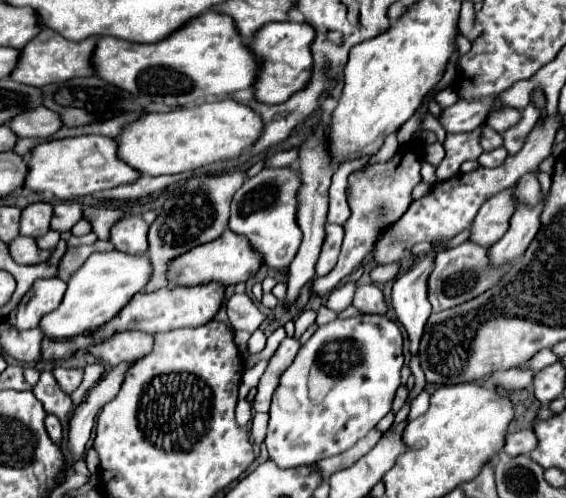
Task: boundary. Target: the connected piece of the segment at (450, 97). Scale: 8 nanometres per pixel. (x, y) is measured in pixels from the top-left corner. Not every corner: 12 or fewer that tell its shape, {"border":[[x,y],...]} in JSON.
{"border":[[454,87],[434,97],[440,107],[450,107],[458,101]]}

